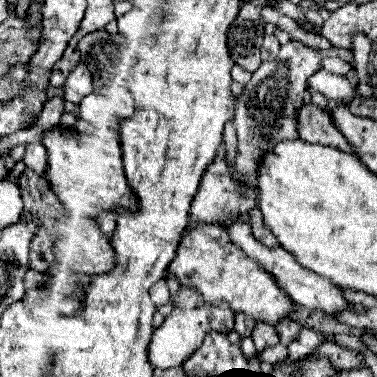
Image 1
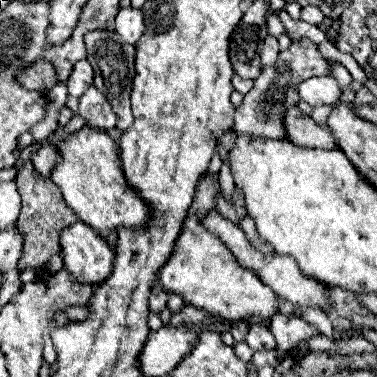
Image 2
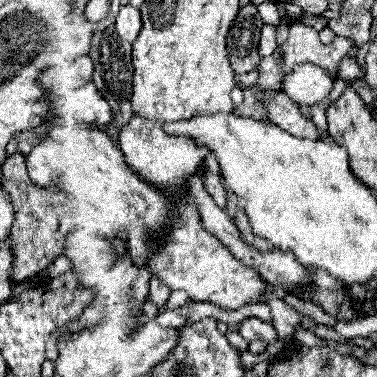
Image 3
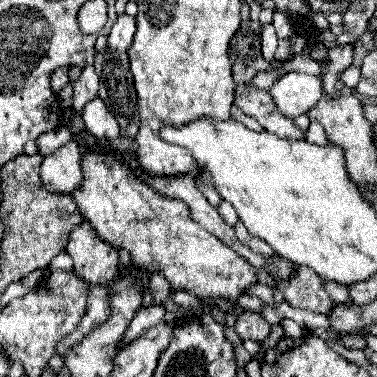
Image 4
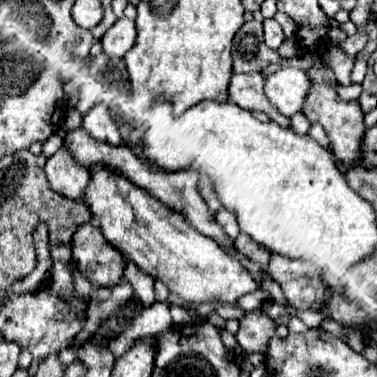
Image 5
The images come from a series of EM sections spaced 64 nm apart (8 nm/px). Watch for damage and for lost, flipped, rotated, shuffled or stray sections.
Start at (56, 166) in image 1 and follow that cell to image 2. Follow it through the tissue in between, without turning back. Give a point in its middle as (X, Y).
(90, 172)

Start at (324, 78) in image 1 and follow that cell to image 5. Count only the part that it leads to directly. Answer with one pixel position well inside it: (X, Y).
(288, 89)

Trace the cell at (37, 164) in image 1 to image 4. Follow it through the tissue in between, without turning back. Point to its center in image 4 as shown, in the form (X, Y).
(61, 173)

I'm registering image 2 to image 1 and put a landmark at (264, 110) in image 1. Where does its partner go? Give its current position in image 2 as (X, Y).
(262, 117)

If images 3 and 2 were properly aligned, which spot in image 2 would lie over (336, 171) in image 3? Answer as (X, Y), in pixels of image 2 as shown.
(337, 175)

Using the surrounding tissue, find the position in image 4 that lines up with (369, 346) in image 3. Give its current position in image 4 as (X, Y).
(359, 352)

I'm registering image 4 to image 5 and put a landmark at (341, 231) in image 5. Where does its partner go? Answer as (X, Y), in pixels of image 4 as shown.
(344, 238)

